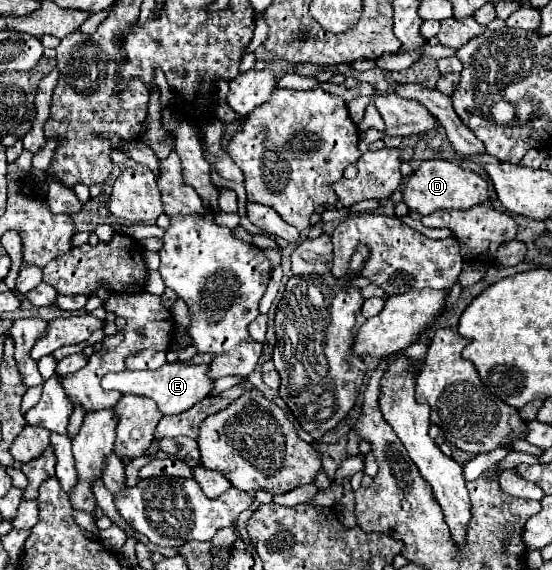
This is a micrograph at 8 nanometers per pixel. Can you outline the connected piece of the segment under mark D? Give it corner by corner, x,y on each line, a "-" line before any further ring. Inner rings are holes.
426,160
420,164
420,170
416,170
406,182
404,182
404,202
410,210
416,210
420,214
430,214
440,208
448,210
468,210
476,204
482,204
490,198
488,184
482,176
478,176
472,170
466,170
454,162
448,160

